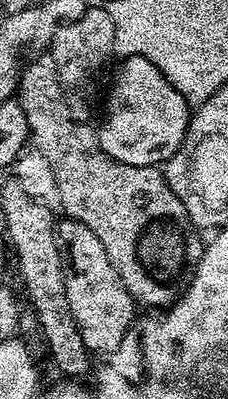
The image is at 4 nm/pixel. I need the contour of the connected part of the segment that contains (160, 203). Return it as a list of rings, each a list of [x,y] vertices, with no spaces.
[[[49,52],[39,53],[23,65],[16,97],[28,116],[33,145],[52,166],[56,186],[59,188],[61,209],[66,210],[69,217],[96,232],[100,244],[104,244],[104,252],[108,252],[108,260],[112,260],[112,268],[116,268],[124,288],[128,288],[135,303],[142,305],[143,302],[150,306],[146,308],[173,306],[198,267],[204,249],[204,238],[198,227],[192,224],[188,208],[184,208],[180,196],[176,196],[176,192],[172,192],[167,184],[165,173],[156,166],[124,164],[104,152],[97,129],[85,122],[77,122],[72,116],[66,94],[62,91],[60,76],[56,72],[54,58]]]

